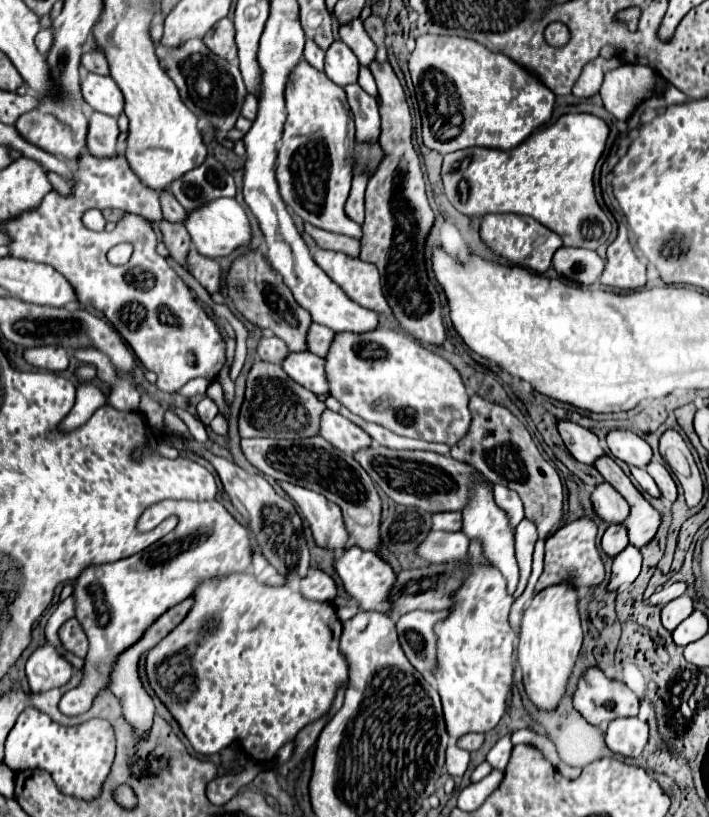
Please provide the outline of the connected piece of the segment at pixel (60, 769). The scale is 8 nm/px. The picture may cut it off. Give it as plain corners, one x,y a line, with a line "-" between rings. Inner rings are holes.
29,709
29,723
23,723
23,729
13,729
13,735
9,735
5,743
5,765
15,773
45,769
53,775
63,793
95,799
115,757
113,727
107,721
87,721
83,725
65,727
51,721
47,715
31,713
35,711

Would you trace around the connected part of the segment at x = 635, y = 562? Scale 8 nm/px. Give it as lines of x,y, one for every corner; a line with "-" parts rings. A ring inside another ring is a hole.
629,545
625,551
621,551
613,559
613,573
611,573
607,589
617,591
619,587
633,583
639,571
641,571
641,553
637,547

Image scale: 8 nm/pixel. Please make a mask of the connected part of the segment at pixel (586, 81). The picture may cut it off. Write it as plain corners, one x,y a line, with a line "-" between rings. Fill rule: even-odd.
597,57
597,59
589,61
589,65
585,65
585,69
581,71
581,77
577,79
577,83
573,87
573,95
577,95
577,97
591,97
591,95
595,95
599,91
599,87
601,87
603,75
609,69
615,69
622,63
623,61
620,57
613,57
613,59

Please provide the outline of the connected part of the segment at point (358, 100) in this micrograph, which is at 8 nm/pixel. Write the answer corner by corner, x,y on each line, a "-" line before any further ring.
351,83
345,87
347,101
351,105
353,117
355,117
355,139
357,141
379,141
381,133
381,115
377,109
375,97
369,97
357,83

